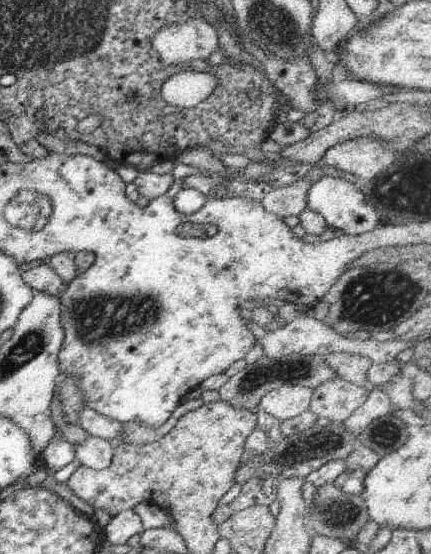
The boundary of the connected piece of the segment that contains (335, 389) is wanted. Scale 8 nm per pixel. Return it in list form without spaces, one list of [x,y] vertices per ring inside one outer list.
[[[328,379],[313,391],[309,409],[318,417],[342,423],[368,399],[370,392],[358,384],[346,383],[343,379]]]

